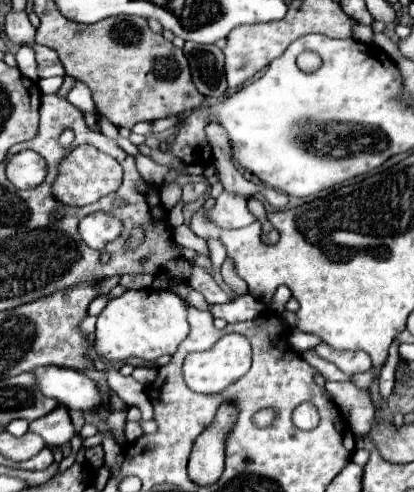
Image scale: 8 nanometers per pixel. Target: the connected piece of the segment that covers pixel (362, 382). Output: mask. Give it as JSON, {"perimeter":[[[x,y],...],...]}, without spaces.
{"perimeter":[[[372,368],[370,372],[366,372],[366,374],[356,374],[356,376],[352,376],[352,382],[354,382],[360,390],[368,390],[368,392],[370,392],[372,380],[374,380],[374,368]]]}

